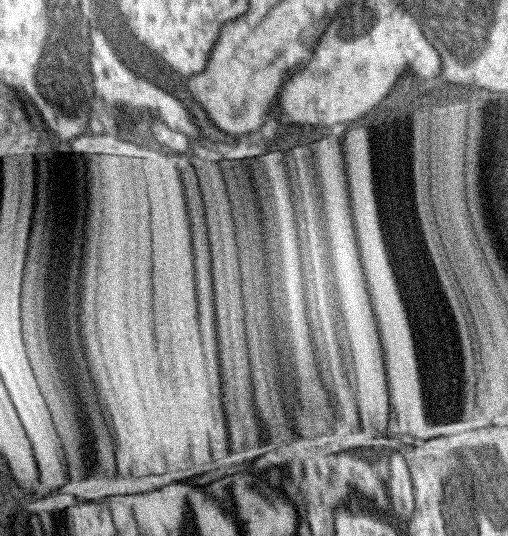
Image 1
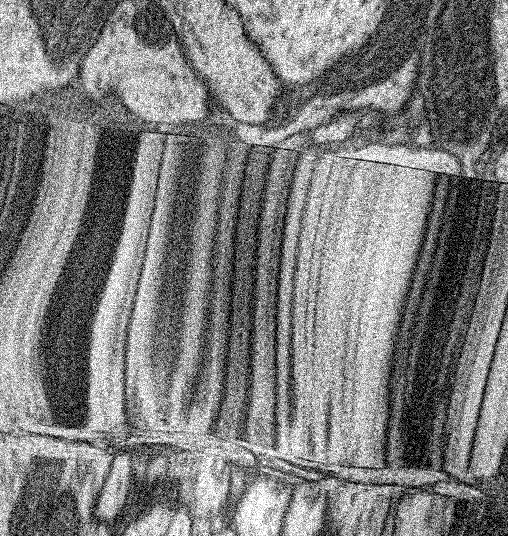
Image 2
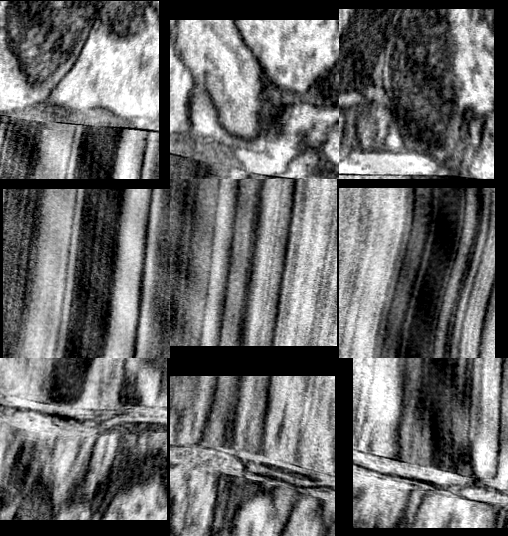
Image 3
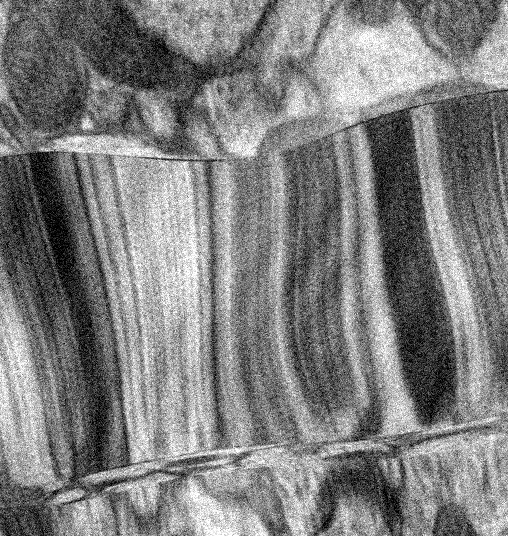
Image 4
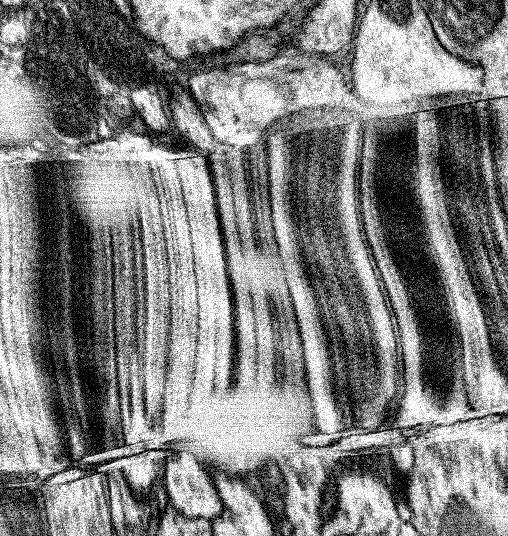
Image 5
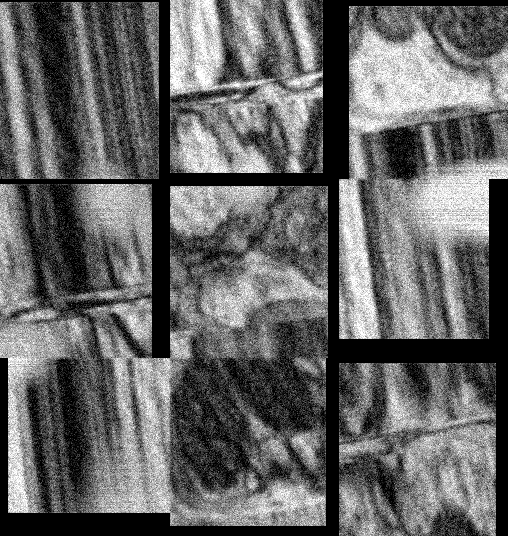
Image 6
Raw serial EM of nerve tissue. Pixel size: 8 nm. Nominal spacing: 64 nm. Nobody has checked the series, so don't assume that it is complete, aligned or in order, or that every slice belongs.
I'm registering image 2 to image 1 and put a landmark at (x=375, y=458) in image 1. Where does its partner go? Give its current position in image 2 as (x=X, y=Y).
(x=144, y=458)

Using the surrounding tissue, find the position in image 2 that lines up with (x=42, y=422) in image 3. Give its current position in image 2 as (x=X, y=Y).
(x=55, y=447)

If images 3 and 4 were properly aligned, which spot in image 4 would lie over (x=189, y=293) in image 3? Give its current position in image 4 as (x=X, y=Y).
(x=290, y=334)

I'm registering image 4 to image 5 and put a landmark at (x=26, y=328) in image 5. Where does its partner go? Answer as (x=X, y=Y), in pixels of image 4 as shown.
(x=21, y=299)

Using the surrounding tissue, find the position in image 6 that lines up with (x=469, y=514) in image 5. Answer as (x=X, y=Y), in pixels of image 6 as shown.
(x=460, y=519)

